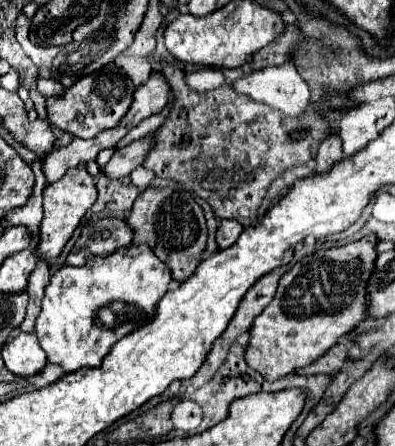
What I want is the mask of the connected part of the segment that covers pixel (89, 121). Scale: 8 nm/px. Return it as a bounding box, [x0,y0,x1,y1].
[47,63,133,139]

